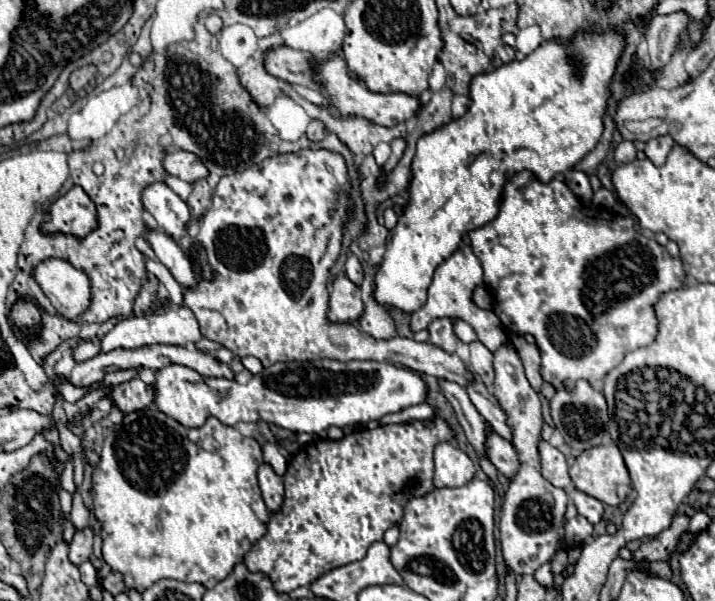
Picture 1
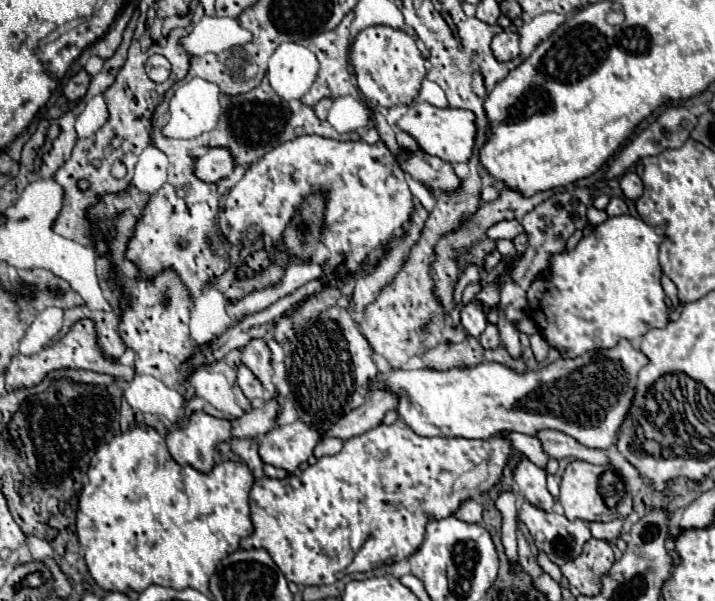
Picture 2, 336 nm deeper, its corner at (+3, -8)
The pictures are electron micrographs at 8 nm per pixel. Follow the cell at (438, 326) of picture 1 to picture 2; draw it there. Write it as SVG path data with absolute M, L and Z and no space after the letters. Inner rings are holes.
M470 302L462 308L462 326L470 336L480 336L486 328L488 320L486 320L486 312L482 310L480 302Z

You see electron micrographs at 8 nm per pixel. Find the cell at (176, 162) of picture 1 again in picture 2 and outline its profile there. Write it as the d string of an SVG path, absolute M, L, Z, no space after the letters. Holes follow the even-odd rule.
M210 148L204 156L196 158L196 176L204 182L218 182L234 172L234 158L230 150Z

